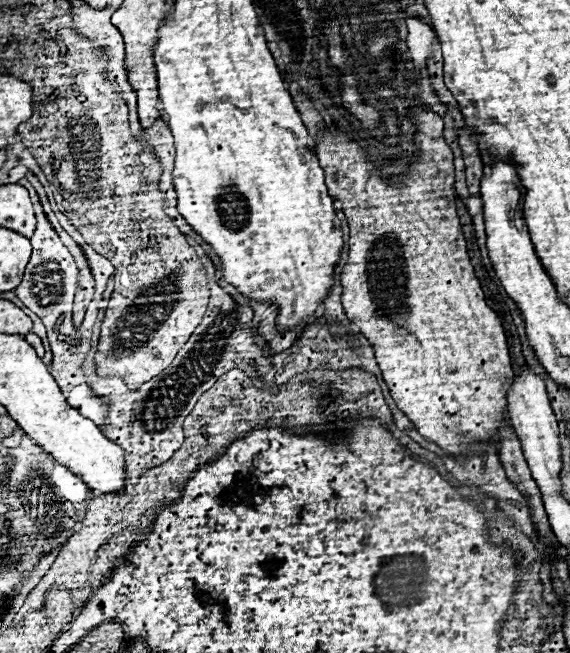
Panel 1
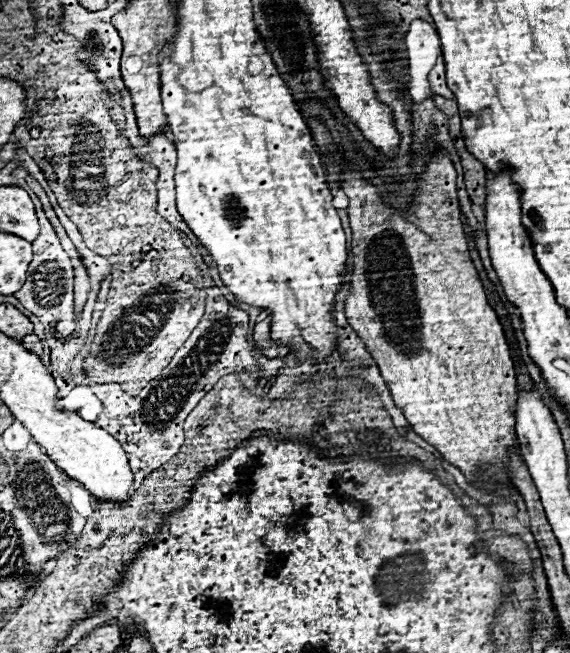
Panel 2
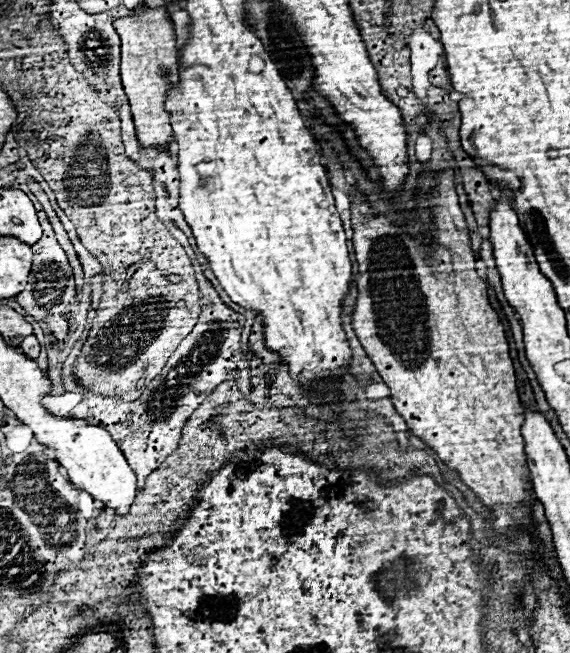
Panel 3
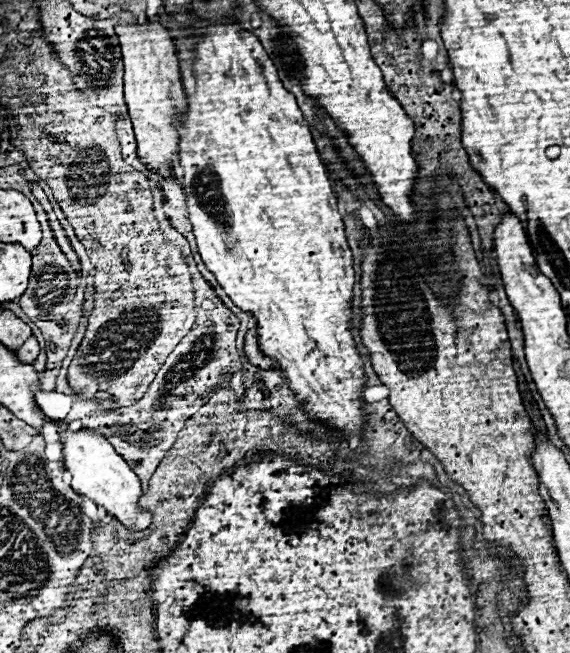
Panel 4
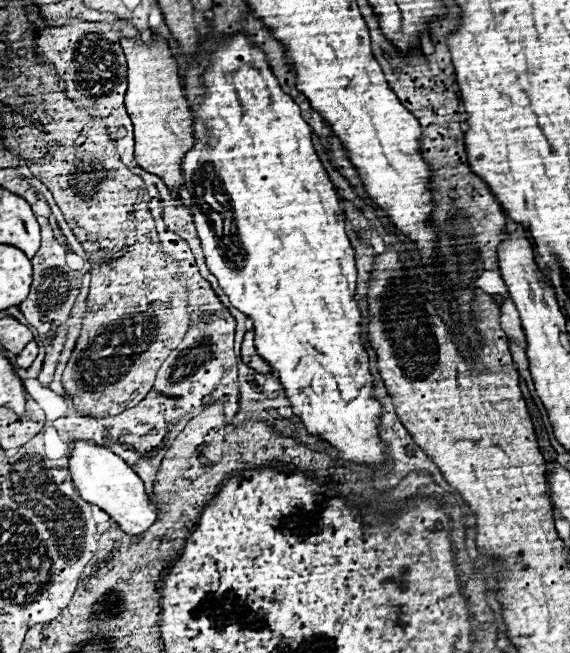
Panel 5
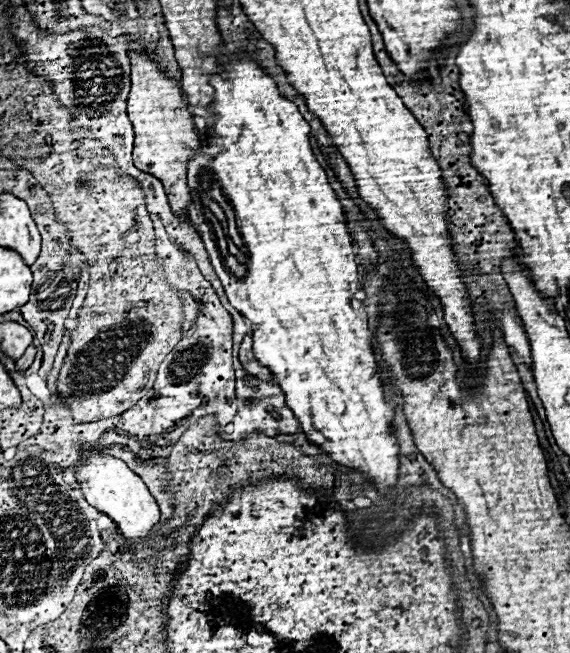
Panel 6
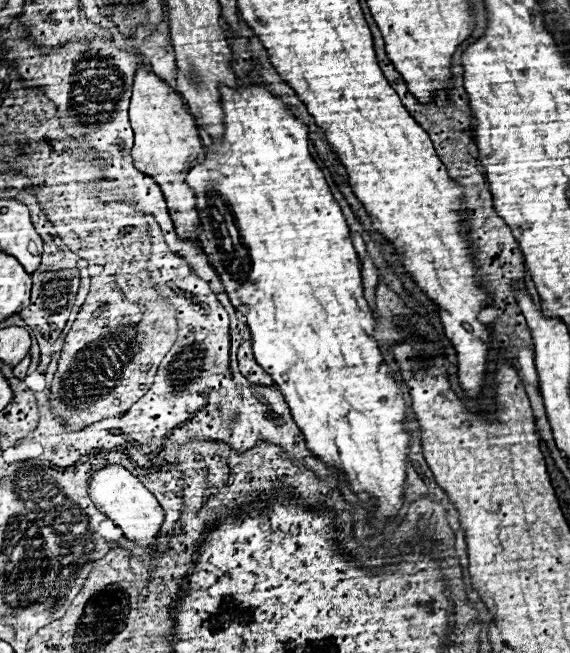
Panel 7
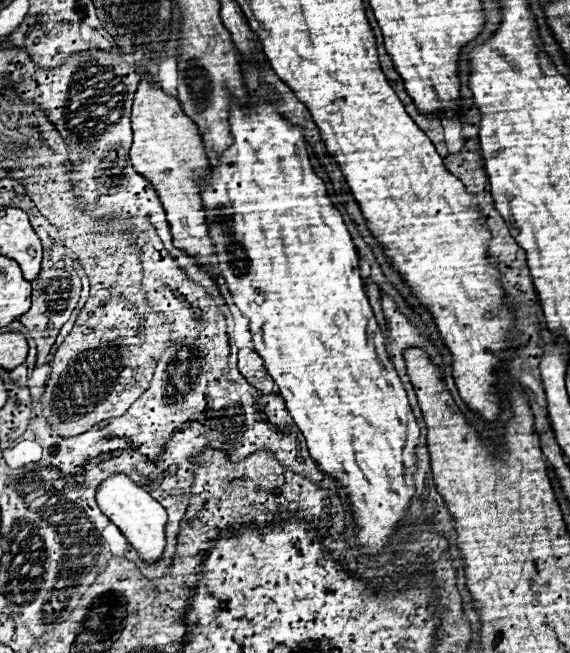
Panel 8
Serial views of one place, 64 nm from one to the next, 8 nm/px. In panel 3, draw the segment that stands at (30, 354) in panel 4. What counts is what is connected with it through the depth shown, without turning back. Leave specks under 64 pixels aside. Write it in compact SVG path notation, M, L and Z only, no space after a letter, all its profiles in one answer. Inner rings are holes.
M26 336L24 342L20 344L20 350L26 354L26 356L32 356L32 358L38 358L38 352L40 352L40 344L36 340L36 336Z

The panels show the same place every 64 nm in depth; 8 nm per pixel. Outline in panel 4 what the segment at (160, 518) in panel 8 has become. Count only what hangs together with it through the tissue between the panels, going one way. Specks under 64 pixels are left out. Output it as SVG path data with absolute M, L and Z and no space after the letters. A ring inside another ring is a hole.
M58 426L58 432L64 442L64 466L72 474L72 488L78 494L88 496L94 504L102 506L128 530L136 532L148 528L148 524L152 522L152 514L138 506L138 500L142 496L140 478L132 472L132 468L124 462L124 458L116 454L112 444L104 436L94 434L92 430L72 432L66 426Z

